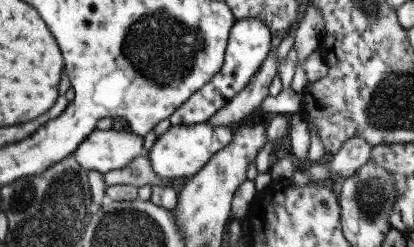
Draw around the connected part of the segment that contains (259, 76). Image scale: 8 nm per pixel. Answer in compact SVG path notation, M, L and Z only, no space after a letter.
M276 41L273 42L260 68L250 78L248 84L239 90L228 104L219 108L206 122L208 126L230 127L234 122L242 120L244 116L258 108L268 95L268 85L277 74Z

